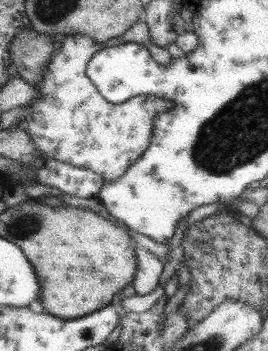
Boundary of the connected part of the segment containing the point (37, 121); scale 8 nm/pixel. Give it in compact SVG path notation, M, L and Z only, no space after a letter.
M139 19L122 35L106 42L94 41L84 34L65 35L60 49L54 52L43 67L39 80L33 85L36 96L27 105L29 112L16 128L24 130L33 147L44 160L88 169L103 177L103 181L116 181L124 175L129 165L136 161L150 143L152 122L159 113L166 111L172 103L151 95L134 96L128 101L111 105L99 93L85 74L88 61L94 53L117 44L135 43L144 47L155 64L168 66L172 57L166 48L153 45L147 26Z

